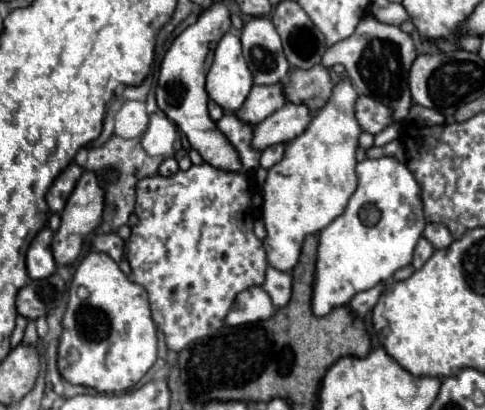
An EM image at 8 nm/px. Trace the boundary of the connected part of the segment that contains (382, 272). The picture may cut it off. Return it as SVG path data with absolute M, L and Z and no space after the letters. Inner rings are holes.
M395 157L363 159L357 163L357 177L359 187L345 211L319 233L313 287L313 313L319 317L327 315L335 305L347 305L355 293L391 279L399 267L409 265L415 243L425 229L421 187L407 163ZM365 205L375 205L379 209L381 217L377 225L363 225L359 211Z

